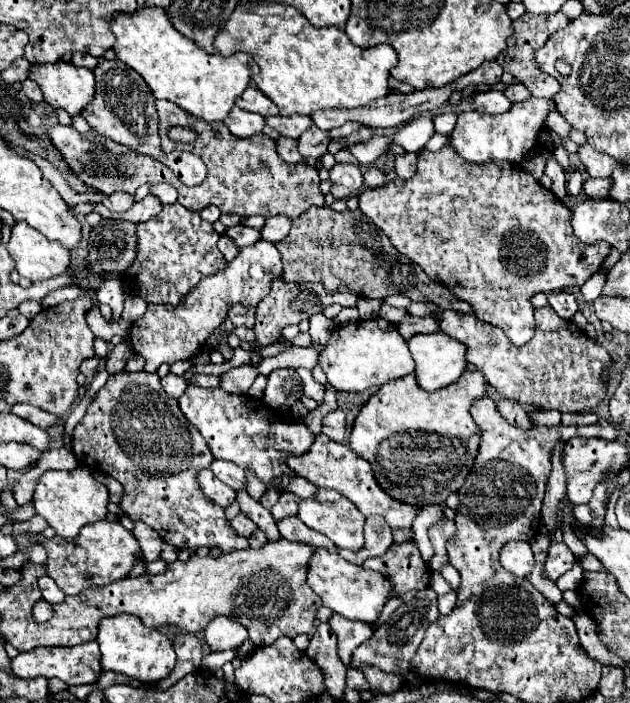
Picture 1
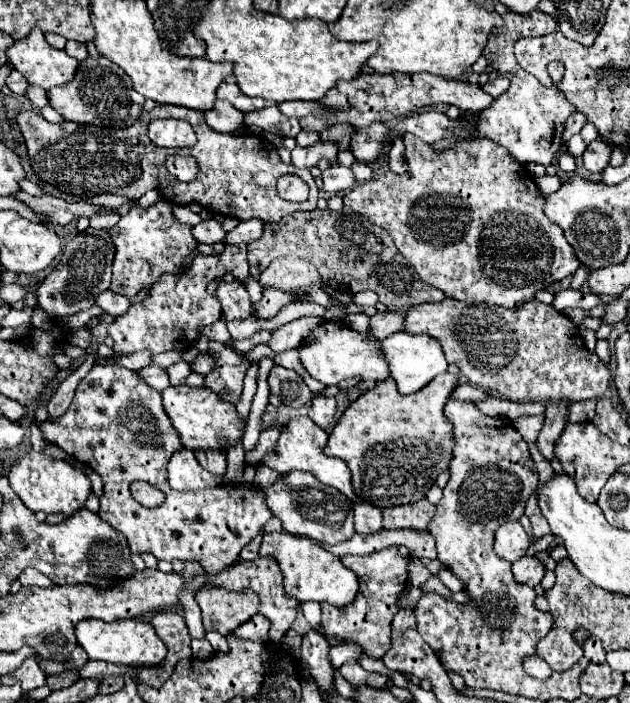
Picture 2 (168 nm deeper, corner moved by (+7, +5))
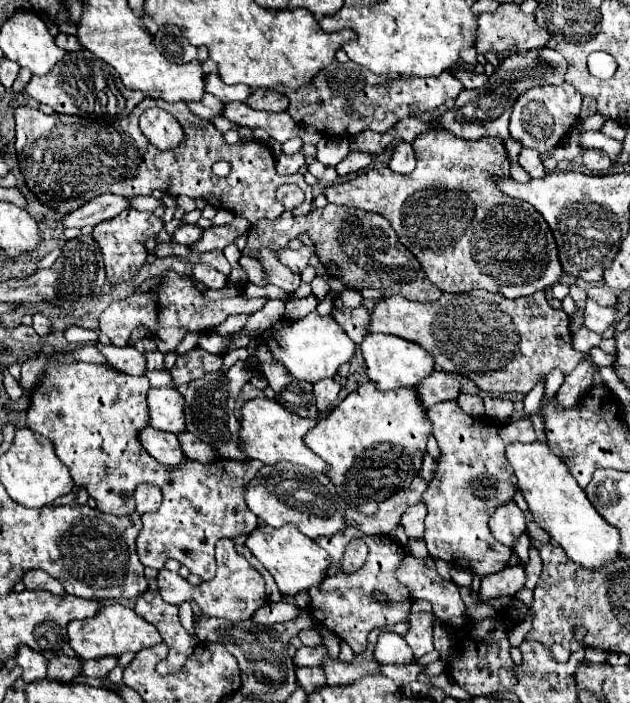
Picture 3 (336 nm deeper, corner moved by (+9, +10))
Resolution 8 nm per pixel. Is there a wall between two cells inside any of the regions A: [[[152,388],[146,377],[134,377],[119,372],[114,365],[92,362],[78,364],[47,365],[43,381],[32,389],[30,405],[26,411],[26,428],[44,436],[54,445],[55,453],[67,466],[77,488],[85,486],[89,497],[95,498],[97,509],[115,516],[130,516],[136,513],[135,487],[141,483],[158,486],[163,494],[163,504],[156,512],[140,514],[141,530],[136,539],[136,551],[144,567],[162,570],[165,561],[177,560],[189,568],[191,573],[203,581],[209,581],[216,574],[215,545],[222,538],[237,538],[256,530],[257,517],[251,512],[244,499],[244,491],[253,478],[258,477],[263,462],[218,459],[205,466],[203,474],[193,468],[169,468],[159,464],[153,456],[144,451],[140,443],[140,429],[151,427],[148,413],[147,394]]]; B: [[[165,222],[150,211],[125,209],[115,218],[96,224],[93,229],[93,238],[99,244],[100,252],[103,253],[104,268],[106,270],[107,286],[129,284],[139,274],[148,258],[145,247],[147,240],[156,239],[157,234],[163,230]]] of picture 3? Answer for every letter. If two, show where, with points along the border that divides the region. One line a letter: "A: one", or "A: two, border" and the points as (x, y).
A: one
B: one

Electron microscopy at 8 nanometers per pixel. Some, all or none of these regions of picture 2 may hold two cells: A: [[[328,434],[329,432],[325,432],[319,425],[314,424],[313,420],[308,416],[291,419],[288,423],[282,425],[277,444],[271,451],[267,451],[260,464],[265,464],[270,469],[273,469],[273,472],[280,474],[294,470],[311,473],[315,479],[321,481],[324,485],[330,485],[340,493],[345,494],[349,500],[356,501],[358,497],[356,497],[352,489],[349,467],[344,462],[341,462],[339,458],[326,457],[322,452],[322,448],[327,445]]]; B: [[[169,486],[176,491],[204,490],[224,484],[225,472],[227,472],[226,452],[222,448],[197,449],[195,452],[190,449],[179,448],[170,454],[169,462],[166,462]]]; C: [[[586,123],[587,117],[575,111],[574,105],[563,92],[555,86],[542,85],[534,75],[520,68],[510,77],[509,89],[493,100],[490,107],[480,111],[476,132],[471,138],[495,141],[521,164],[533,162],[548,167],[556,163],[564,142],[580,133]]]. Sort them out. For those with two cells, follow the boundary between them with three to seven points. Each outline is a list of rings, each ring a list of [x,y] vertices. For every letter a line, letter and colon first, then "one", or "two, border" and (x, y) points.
A: one
B: two, border (194, 452), (196, 461), (203, 468), (223, 478)
C: two, border (575, 111), (565, 121), (562, 135), (564, 141)

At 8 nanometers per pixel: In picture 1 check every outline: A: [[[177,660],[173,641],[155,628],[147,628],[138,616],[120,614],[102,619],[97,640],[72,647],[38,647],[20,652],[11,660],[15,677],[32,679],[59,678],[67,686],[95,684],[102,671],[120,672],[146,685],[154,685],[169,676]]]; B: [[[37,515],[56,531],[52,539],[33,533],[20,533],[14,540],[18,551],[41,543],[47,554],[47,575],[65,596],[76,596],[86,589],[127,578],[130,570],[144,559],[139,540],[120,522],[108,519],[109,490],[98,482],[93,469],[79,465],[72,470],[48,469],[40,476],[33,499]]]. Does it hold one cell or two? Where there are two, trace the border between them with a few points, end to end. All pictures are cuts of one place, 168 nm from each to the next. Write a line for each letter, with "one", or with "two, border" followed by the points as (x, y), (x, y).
A: two, border (97, 640), (100, 664), (103, 669)
B: two, border (107, 519), (93, 521), (85, 525), (77, 533), (74, 540), (55, 537)

